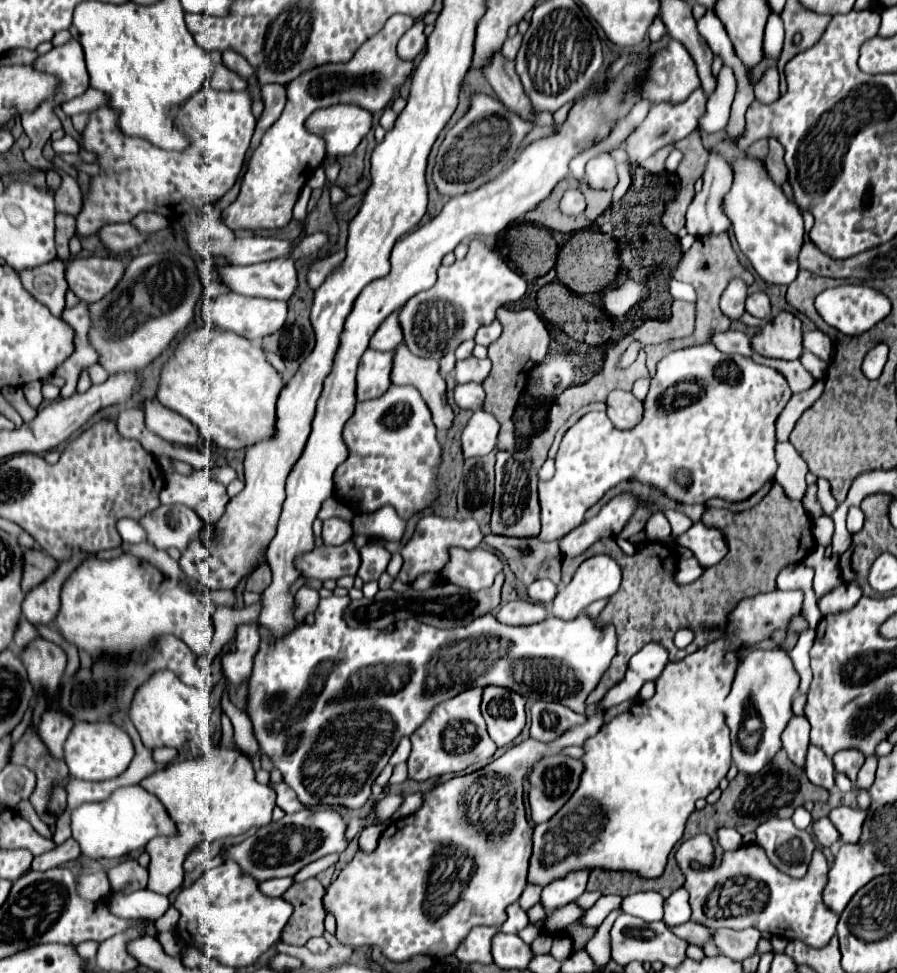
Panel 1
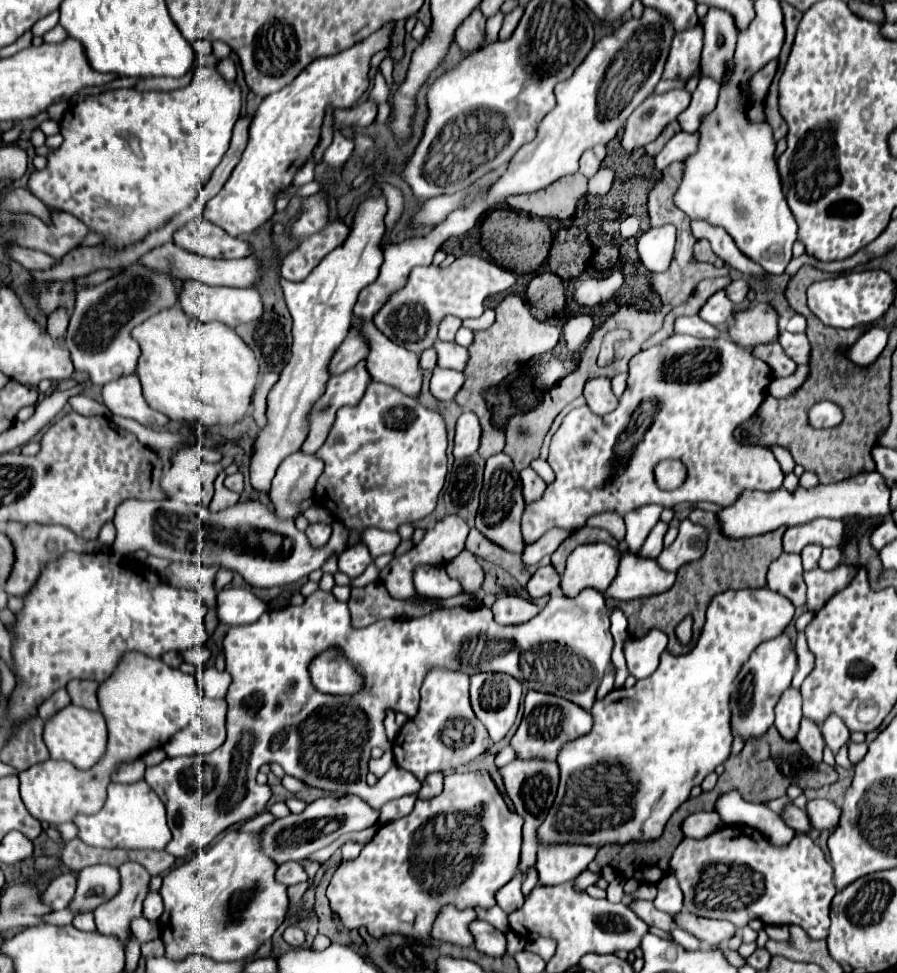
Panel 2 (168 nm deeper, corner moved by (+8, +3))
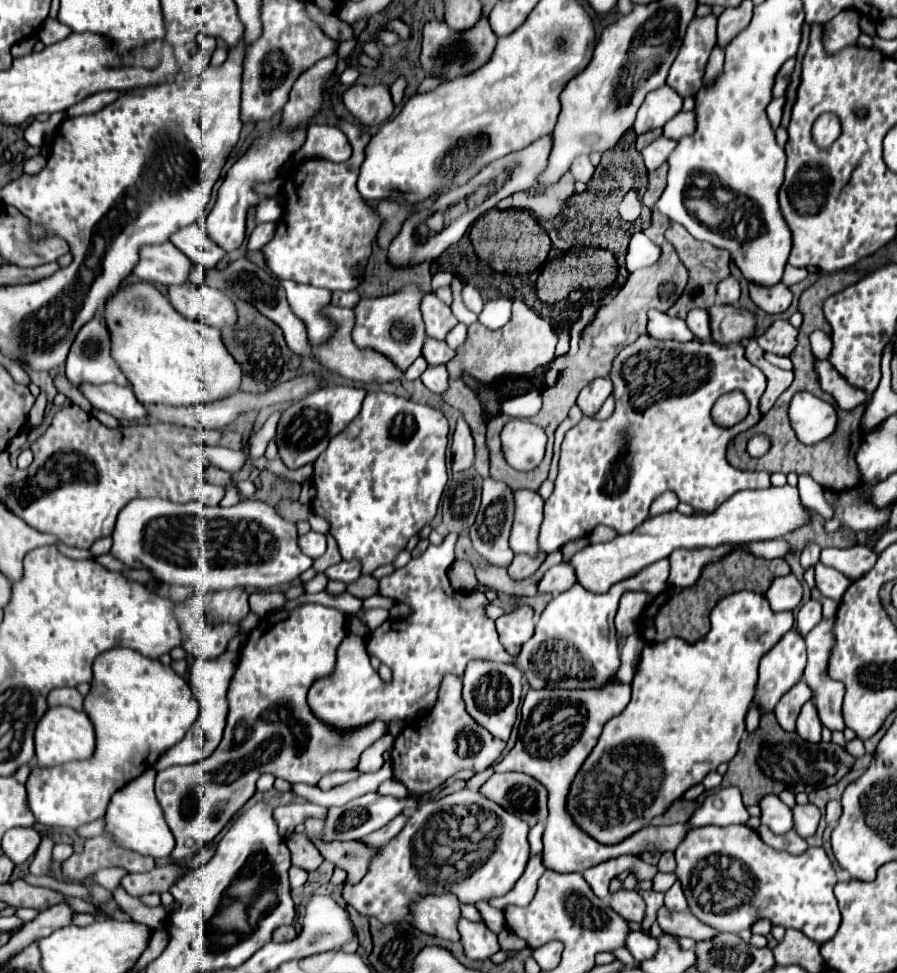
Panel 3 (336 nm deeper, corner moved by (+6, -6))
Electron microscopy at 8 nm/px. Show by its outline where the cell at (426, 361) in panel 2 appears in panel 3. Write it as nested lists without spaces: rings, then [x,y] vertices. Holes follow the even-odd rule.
[[[418,357],[410,367],[408,367],[408,371],[404,373],[404,379],[418,379],[422,373],[424,373],[424,369],[426,369],[426,359],[424,357]]]

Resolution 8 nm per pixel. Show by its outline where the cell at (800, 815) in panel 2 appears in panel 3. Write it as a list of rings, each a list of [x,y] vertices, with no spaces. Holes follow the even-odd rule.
[[[764,795],[758,803],[762,815],[762,823],[770,827],[772,833],[786,833],[794,827],[794,821],[792,821],[792,811],[786,803],[780,801],[780,797],[776,795]]]

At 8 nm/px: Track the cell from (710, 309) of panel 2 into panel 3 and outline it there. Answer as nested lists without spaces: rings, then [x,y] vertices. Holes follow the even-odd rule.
[[[692,309],[686,317],[686,325],[698,341],[710,339],[710,325],[708,325],[708,317],[706,317],[706,309]]]

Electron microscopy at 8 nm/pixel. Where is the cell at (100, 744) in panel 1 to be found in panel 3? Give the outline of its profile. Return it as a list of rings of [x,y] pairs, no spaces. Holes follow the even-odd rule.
[[[50,707],[36,725],[36,761],[38,767],[54,767],[68,761],[88,759],[94,753],[94,727],[84,711],[70,707]]]

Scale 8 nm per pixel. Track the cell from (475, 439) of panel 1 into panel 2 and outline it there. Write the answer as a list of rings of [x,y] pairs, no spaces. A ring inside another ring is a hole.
[[[464,412],[456,422],[456,436],[454,436],[454,458],[472,456],[480,448],[482,426],[474,412]]]

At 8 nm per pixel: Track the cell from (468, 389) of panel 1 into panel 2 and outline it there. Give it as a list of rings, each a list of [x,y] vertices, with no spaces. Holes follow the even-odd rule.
[[[434,368],[434,376],[430,380],[430,392],[434,398],[450,402],[458,394],[458,390],[464,386],[464,374],[452,372],[444,368]]]

